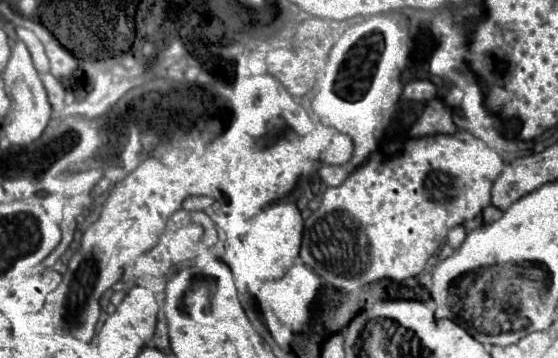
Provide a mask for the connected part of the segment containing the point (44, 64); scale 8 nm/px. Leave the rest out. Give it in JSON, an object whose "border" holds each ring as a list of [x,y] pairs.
{"border":[[[18,28],[18,38],[26,42],[30,54],[32,54],[32,60],[34,60],[36,70],[38,70],[40,74],[48,72],[48,70],[50,70],[50,64],[48,64],[48,58],[46,58],[46,52],[44,52],[42,42],[40,42],[32,32],[28,32],[28,30],[24,30],[24,28]]]}

